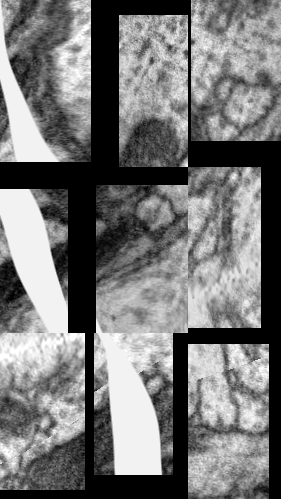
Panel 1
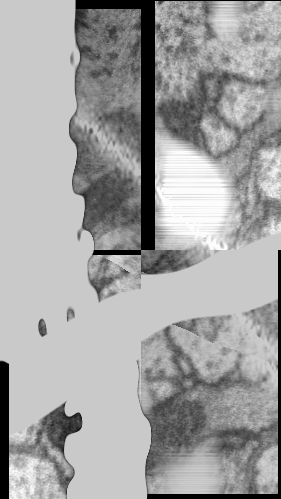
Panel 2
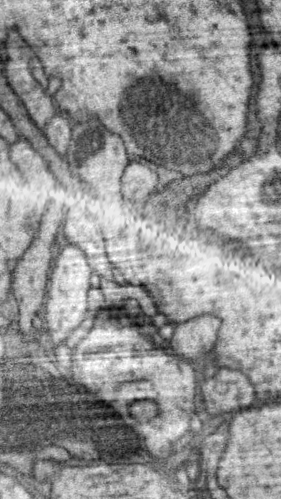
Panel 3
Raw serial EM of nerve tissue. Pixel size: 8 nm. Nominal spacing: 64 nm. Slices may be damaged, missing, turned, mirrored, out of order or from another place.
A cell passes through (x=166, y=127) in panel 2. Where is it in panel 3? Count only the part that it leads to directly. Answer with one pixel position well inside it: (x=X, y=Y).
(x=100, y=158)

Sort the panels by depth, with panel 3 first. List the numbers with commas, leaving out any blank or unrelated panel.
3, 1, 2

